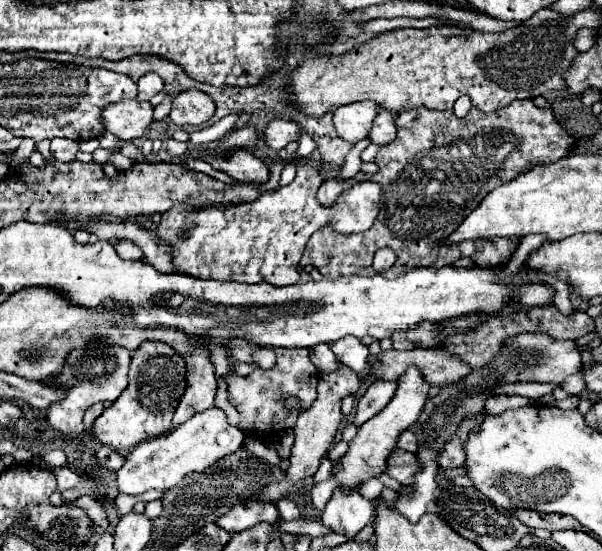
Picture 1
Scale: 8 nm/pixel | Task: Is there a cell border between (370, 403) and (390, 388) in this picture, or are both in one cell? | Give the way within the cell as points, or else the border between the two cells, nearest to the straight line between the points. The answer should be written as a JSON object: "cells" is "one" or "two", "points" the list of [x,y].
{"cells":"one","points":[[381,399]]}

